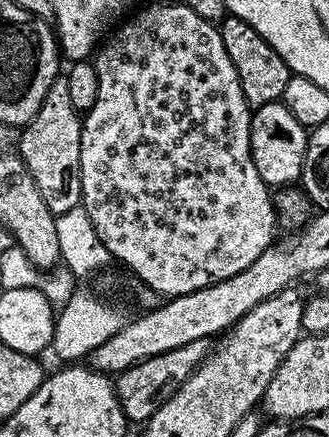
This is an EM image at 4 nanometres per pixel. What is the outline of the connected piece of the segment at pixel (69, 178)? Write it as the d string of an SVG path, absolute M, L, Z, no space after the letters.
M60 75L49 87L37 115L28 125L22 126L17 152L25 163L29 175L33 175L33 183L37 183L37 191L41 191L41 199L45 199L45 207L53 214L73 211L73 207L81 204L81 131L83 122L81 115L69 100L69 87L66 76Z

